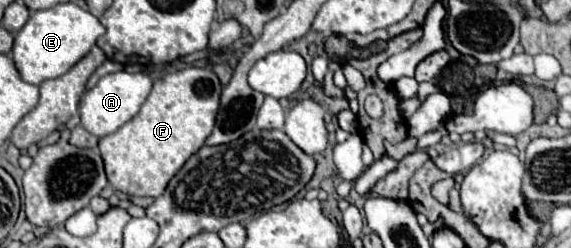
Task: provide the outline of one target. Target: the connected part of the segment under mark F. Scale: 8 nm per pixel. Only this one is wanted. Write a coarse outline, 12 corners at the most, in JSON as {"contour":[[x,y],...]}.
{"contour":[[210,68],[158,78],[98,146],[110,184],[162,196],[210,136]]}

